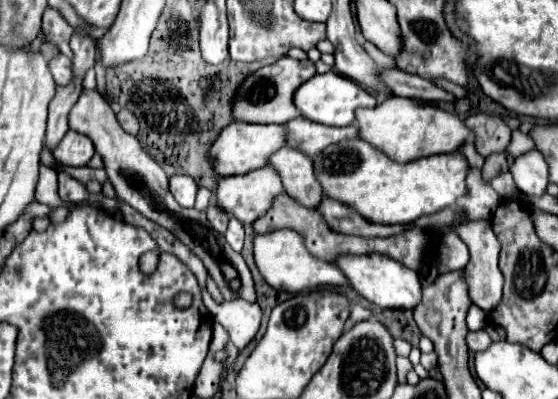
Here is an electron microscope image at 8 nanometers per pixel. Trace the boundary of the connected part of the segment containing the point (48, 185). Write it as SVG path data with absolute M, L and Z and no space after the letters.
M40 165L40 179L38 179L38 187L36 187L36 199L40 203L46 203L50 207L65 207L69 211L75 209L75 207L81 207L83 203L76 204L71 202L65 202L58 197L58 179L56 179L56 171L46 167L46 165Z

